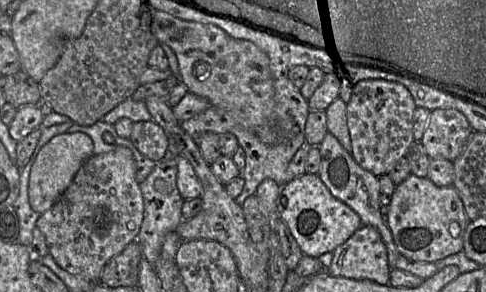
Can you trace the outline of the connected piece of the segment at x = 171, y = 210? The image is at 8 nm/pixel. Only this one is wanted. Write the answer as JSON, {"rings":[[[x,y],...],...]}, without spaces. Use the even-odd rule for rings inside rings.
{"rings":[[[176,158],[158,162],[152,172],[139,184],[144,201],[144,217],[136,241],[139,243],[143,258],[154,268],[160,258],[165,236],[176,231],[185,221],[182,215],[184,199],[177,186],[178,166]]]}

